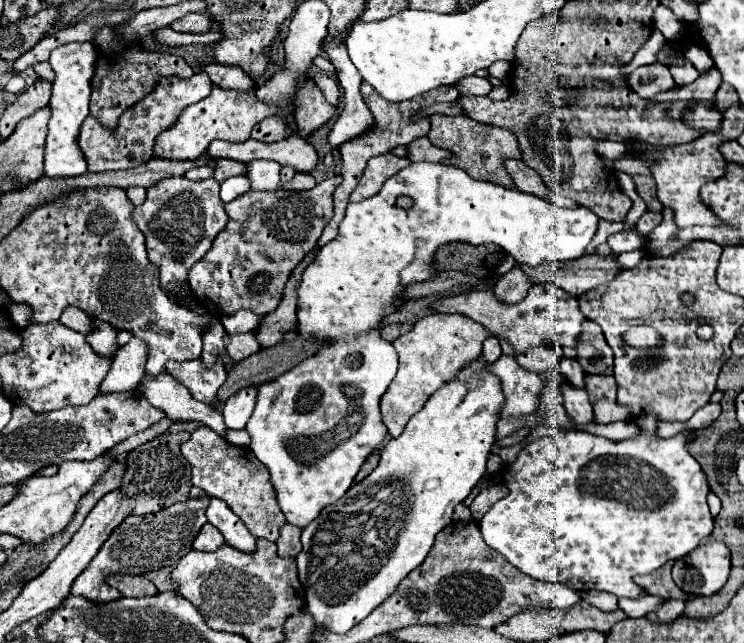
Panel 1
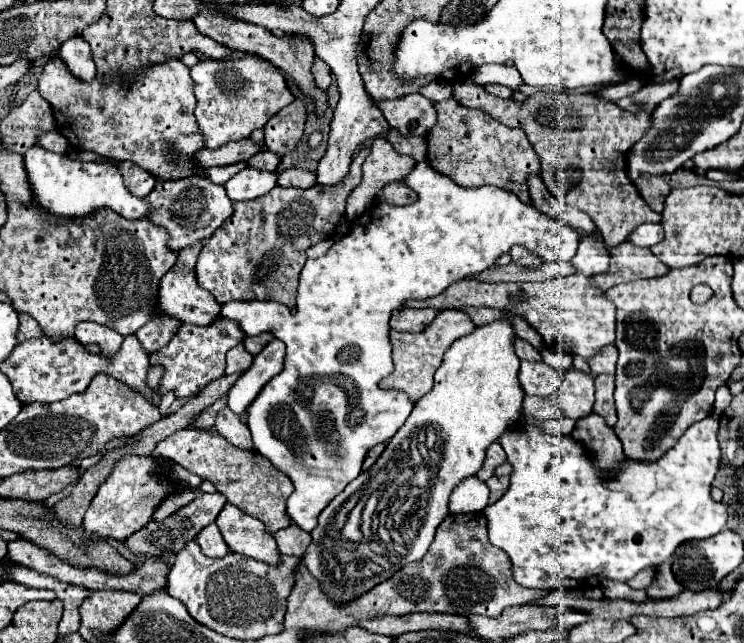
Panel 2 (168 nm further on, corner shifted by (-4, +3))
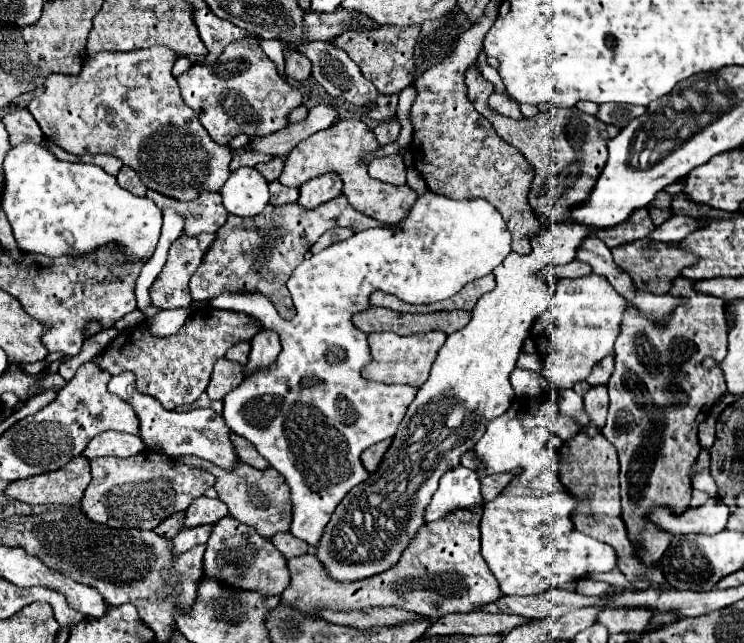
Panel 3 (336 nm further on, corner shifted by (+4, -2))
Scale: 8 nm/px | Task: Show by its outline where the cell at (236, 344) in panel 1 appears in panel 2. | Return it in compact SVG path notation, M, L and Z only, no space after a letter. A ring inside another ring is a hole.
M244 342L236 344L236 346L234 346L232 350L228 350L228 354L226 354L226 362L228 362L226 374L234 374L234 372L244 372L244 370L248 370L250 364L252 364L252 360L254 360L254 356L244 348Z

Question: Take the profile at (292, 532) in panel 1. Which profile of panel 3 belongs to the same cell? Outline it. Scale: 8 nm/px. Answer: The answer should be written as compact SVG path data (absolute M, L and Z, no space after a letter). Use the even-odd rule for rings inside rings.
M276 533L276 535L272 537L272 543L276 545L276 549L278 549L286 559L304 555L304 553L308 553L308 549L310 549L304 541L292 537L292 533Z

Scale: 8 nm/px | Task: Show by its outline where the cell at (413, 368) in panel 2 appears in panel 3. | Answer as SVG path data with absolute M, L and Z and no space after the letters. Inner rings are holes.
M430 331L408 337L400 337L396 333L370 333L368 345L370 345L372 361L362 369L362 377L380 383L406 383L412 387L420 387L428 379L430 367L444 341L446 335L442 331Z

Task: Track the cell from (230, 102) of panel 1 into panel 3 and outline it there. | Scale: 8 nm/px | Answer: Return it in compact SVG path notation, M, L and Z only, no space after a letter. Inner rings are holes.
M252 37L228 45L212 65L190 67L178 77L178 85L186 105L196 111L208 135L220 145L228 145L240 133L264 137L288 127L290 111L302 103L302 93L278 75L260 41Z

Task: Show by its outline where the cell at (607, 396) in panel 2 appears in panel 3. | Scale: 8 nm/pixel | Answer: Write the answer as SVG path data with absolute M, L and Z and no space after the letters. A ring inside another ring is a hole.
M604 385L592 387L584 395L584 405L586 405L586 411L588 411L592 423L598 429L602 429L604 421L606 421L606 415L608 415L608 389Z

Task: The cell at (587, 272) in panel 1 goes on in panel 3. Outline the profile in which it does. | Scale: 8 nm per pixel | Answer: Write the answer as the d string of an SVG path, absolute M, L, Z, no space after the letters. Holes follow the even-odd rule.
M638 239L620 247L612 249L614 261L618 267L622 267L626 273L632 275L634 285L642 291L650 291L650 293L668 293L670 285L676 277L680 277L682 269L692 267L698 263L698 257L694 253L682 251L678 243L660 243L660 241L652 241L648 239ZM648 255L648 261L646 261Z

